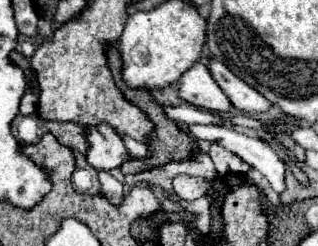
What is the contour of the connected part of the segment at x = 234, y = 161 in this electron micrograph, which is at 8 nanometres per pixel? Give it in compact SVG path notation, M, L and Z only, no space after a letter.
M212 143L208 155L212 157L212 161L214 161L214 165L216 165L216 171L218 171L218 175L222 175L222 177L224 177L226 173L242 173L242 175L244 175L244 173L250 171L250 165L248 165L246 161L242 161L238 155L226 151L224 147L220 147L220 145L216 145L216 143Z

